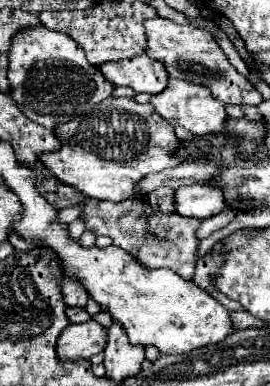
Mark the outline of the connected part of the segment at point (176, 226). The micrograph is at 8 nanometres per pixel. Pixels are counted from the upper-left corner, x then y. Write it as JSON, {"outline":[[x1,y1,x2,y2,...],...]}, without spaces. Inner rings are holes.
{"outline":[[39,177,37,183,45,185,45,189,41,189,41,195,45,195,45,199,51,205,55,205,57,209,71,207,75,203,85,203,81,217,85,219,87,229,95,231,97,235,111,237,113,245,135,255,149,269,167,267,167,269,175,271,177,275,181,275,183,279,193,279,195,253,199,247,195,231,201,225,199,219,185,219,175,213,171,213,171,215,157,213,155,209,151,209,151,205,145,199,139,199,139,201,133,199,133,201,123,201,123,203,105,203,105,201,89,199,89,197,81,195,77,189,63,185,55,177]]}

